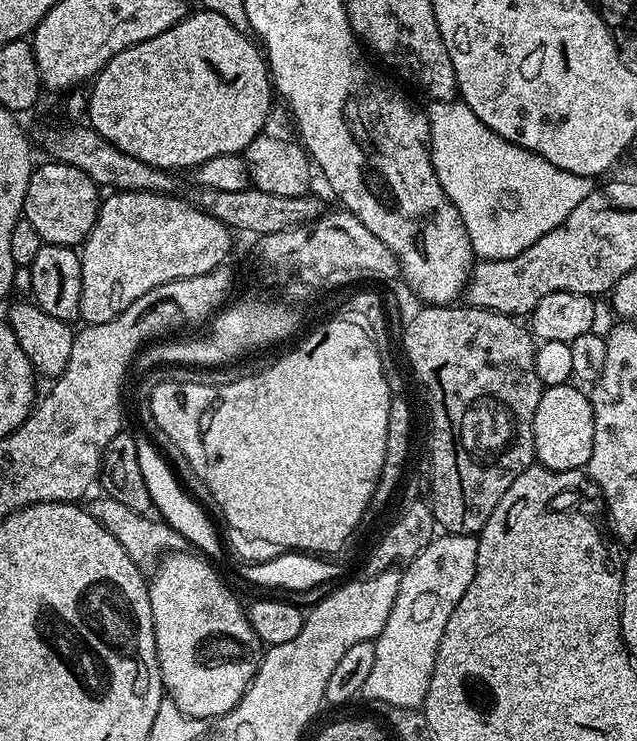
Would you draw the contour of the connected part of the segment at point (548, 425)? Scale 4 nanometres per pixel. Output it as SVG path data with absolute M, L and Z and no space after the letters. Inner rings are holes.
M575 383L554 384L545 387L540 394L538 410L534 410L534 450L535 463L541 468L549 468L552 472L569 474L575 468L587 469L590 454L594 450L594 410L587 391L581 390Z

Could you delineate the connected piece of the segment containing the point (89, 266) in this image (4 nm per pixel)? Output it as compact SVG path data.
M117 192L105 195L92 232L79 249L82 266L82 298L79 319L85 325L110 322L142 294L182 278L194 278L221 267L232 248L233 233L218 218L193 208L185 199L159 192Z

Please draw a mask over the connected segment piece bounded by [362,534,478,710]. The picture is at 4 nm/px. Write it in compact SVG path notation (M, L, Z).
M437 535L400 572L398 598L394 598L394 610L386 618L386 626L374 643L374 667L366 677L363 699L377 700L380 706L419 709L423 705L438 646L454 606L466 594L476 573L478 539L476 536Z

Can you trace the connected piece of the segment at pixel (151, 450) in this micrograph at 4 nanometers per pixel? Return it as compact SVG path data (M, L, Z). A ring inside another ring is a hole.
M146 436L137 437L136 445L138 466L141 467L142 478L145 479L146 490L150 493L153 509L164 523L184 539L187 545L207 559L217 562L216 560L222 556L222 550L224 551L224 542L219 529L216 530L207 512L184 490L167 460L148 439L150 438Z

